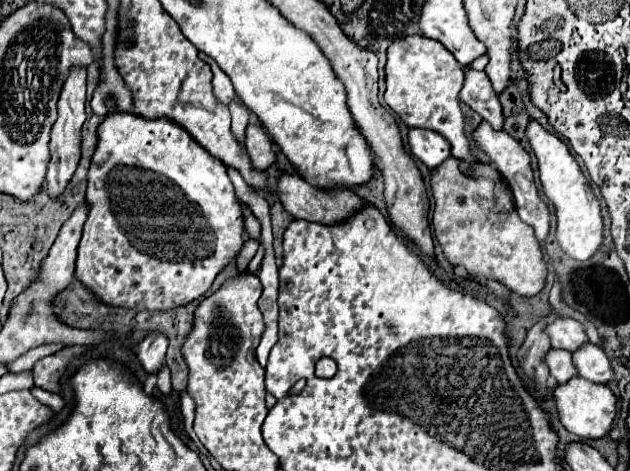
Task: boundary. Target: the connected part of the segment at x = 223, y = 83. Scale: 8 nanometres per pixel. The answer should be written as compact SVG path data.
M202 53L202 59L212 67L212 73L214 73L212 89L214 89L216 99L218 99L220 103L224 103L224 105L230 105L236 93L234 93L234 87L232 87L232 83L230 83L230 79L228 79L228 75L218 67L218 63L216 63L212 57L208 57L208 55L204 55L204 53Z

